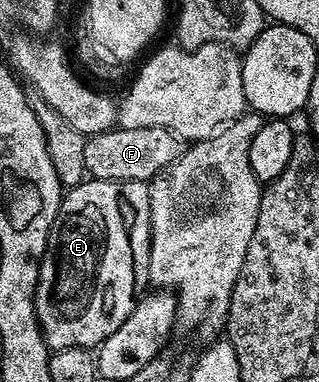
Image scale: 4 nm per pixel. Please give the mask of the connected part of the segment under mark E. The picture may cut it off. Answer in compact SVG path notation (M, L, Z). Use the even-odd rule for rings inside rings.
M100 178L84 180L63 195L63 203L51 225L47 250L39 265L39 279L35 289L35 315L48 351L61 348L98 348L134 310L135 250L131 247L131 230L127 218L146 219L151 213L147 182L110 182Z

